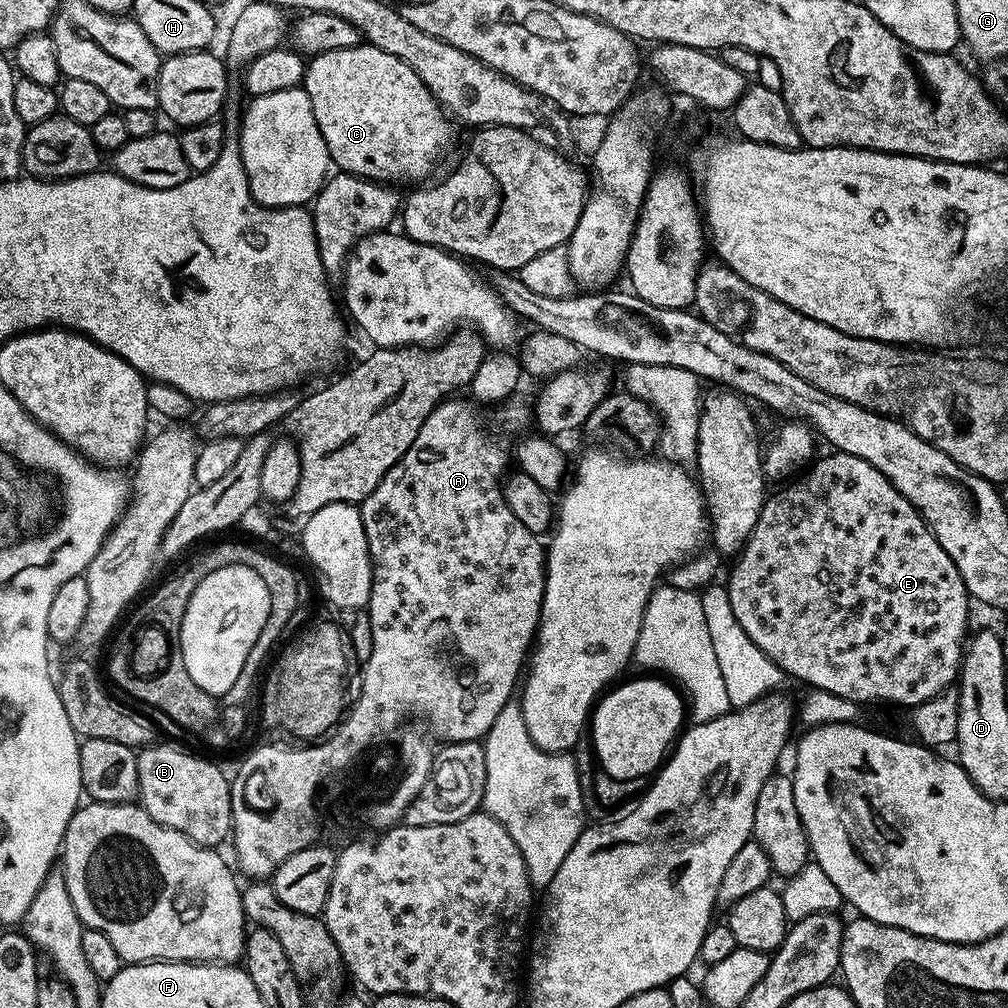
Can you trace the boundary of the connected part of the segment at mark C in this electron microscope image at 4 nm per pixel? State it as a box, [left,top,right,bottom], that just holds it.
[302,42,453,184]

